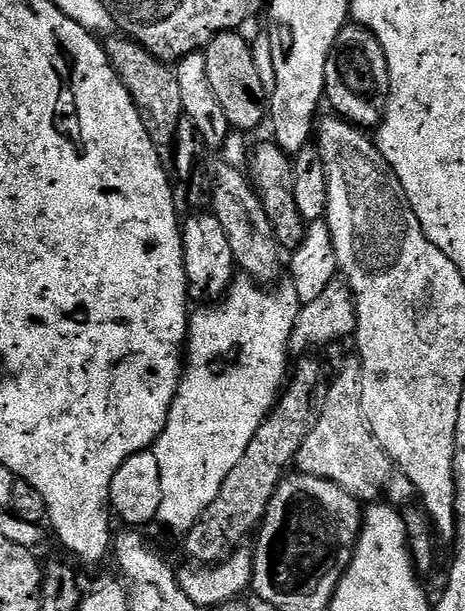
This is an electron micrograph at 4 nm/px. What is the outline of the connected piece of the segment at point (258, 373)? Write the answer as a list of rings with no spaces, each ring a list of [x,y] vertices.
[[[240,273],[232,280],[232,285],[228,288],[228,294],[223,299],[213,302],[211,305],[201,306],[199,308],[201,311],[193,310],[191,312],[188,324],[188,338],[186,340],[186,362],[180,380],[180,388],[176,390],[176,396],[168,414],[168,423],[164,426],[162,433],[157,437],[154,444],[154,450],[158,457],[158,469],[162,473],[162,505],[160,506],[158,519],[161,524],[164,522],[172,531],[181,531],[181,533],[191,531],[196,522],[206,513],[207,507],[218,497],[219,490],[222,489],[226,477],[230,477],[230,471],[238,465],[238,461],[242,461],[250,441],[253,441],[259,427],[262,426],[264,420],[268,418],[277,404],[278,396],[285,386],[286,376],[290,371],[288,359],[290,360],[292,334],[296,328],[296,322],[300,316],[302,306],[295,285],[291,281],[284,282],[281,282],[275,289],[265,289],[251,275]]]

